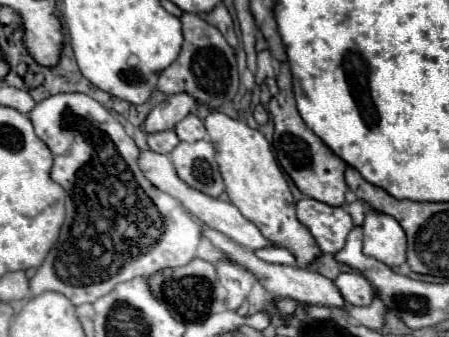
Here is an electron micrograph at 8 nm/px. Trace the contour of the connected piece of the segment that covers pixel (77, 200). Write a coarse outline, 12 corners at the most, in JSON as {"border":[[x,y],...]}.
{"border":[[91,96],[29,120],[65,224],[31,294],[75,306],[195,258],[201,224]]}

